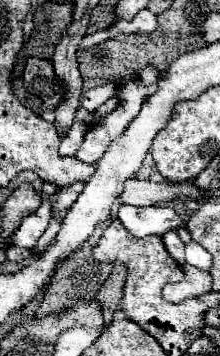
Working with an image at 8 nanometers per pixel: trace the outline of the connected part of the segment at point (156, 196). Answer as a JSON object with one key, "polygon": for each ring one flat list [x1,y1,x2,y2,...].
{"polygon":[[128,178,124,182,124,190,120,194,122,204,132,204,132,206,154,206,158,202,168,202,174,198,204,198,200,190,194,188,192,182,182,182,182,184,156,184,150,180,138,180,138,178]]}

